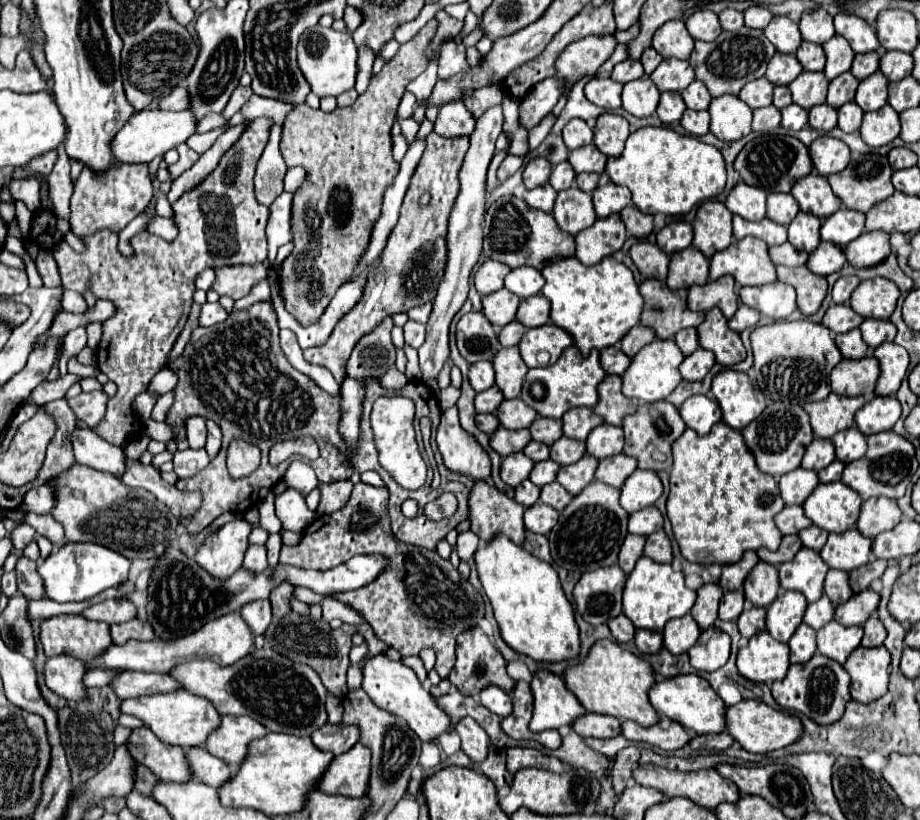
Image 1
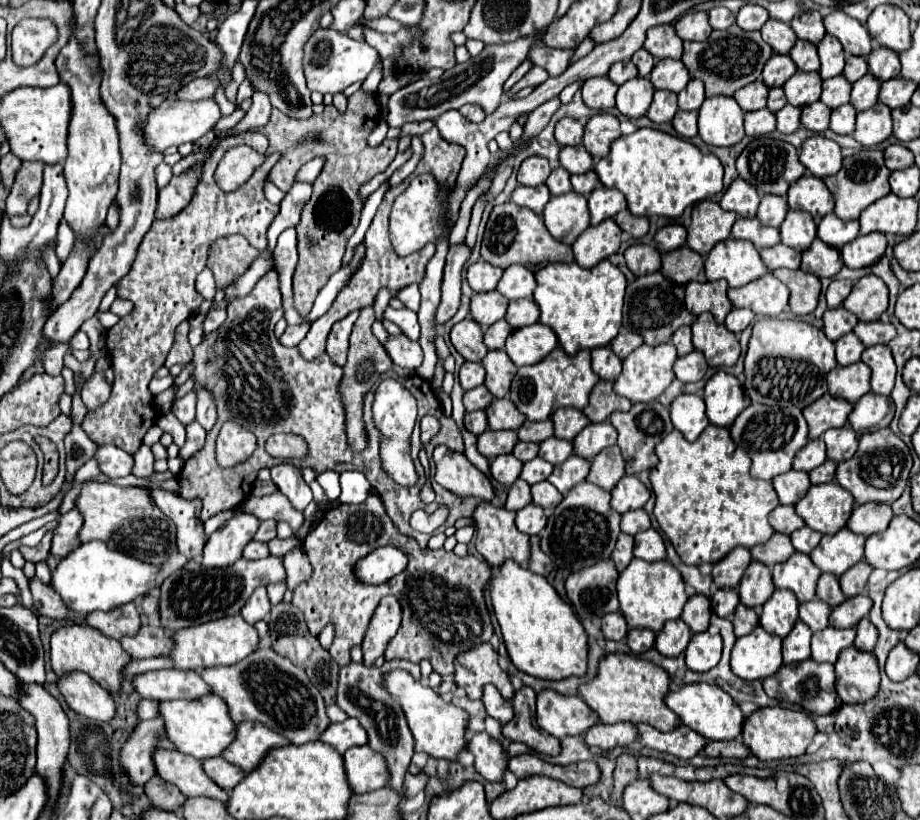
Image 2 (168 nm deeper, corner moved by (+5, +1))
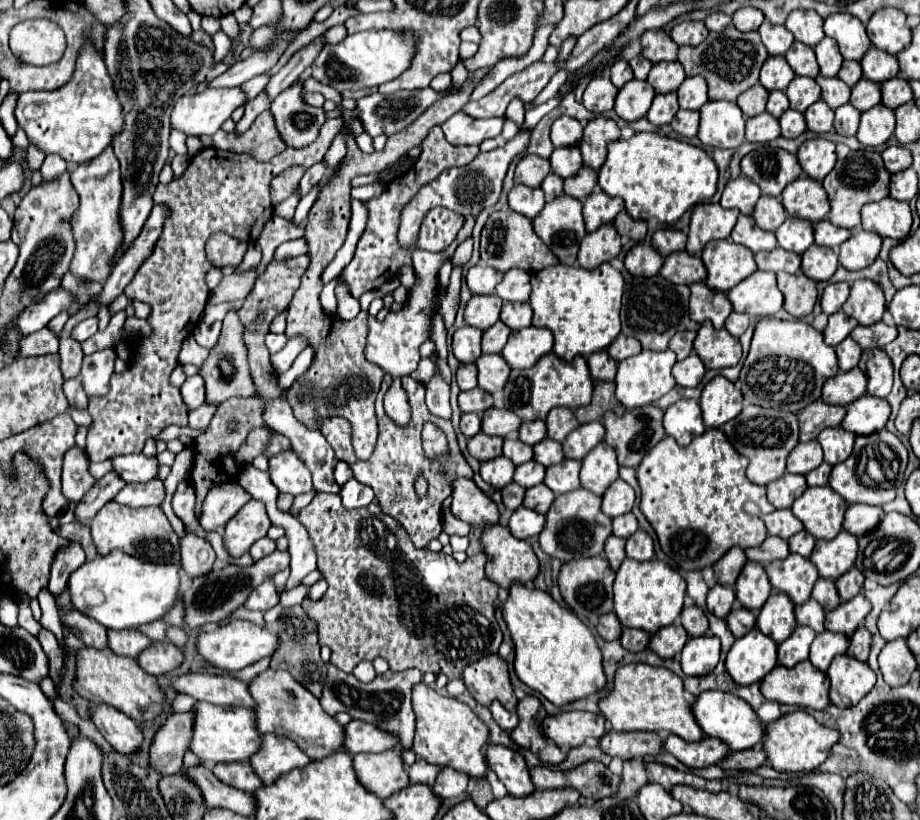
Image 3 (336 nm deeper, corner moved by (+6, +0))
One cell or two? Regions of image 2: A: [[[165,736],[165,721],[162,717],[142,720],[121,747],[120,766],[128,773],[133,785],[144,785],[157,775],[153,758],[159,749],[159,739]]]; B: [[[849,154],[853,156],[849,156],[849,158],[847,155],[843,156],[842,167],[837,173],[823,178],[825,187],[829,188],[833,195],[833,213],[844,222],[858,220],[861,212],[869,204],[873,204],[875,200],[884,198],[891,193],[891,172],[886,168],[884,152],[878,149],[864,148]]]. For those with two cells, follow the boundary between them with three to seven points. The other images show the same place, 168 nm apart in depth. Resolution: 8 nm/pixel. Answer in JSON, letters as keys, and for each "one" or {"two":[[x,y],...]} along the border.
{"A":"one","B":"one"}

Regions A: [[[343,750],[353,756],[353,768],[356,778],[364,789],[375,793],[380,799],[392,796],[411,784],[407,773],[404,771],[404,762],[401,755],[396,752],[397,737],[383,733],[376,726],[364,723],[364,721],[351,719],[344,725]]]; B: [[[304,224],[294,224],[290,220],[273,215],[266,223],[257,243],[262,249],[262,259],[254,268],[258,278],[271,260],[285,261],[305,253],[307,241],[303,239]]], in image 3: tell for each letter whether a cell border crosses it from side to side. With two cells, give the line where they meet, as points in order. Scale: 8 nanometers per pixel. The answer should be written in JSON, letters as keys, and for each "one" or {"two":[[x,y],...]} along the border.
{"A":{"two":[[393,749],[380,752],[356,752],[352,755]]},"B":{"two":[[302,238],[285,240],[272,253],[273,259]]}}

